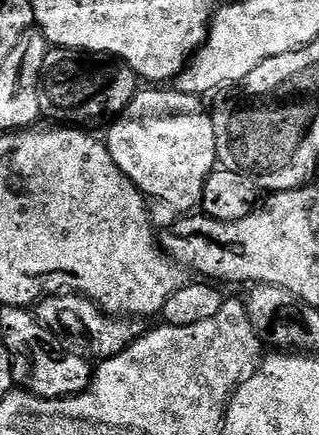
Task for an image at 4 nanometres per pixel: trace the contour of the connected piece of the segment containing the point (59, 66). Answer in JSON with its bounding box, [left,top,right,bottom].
[39,48,141,128]

